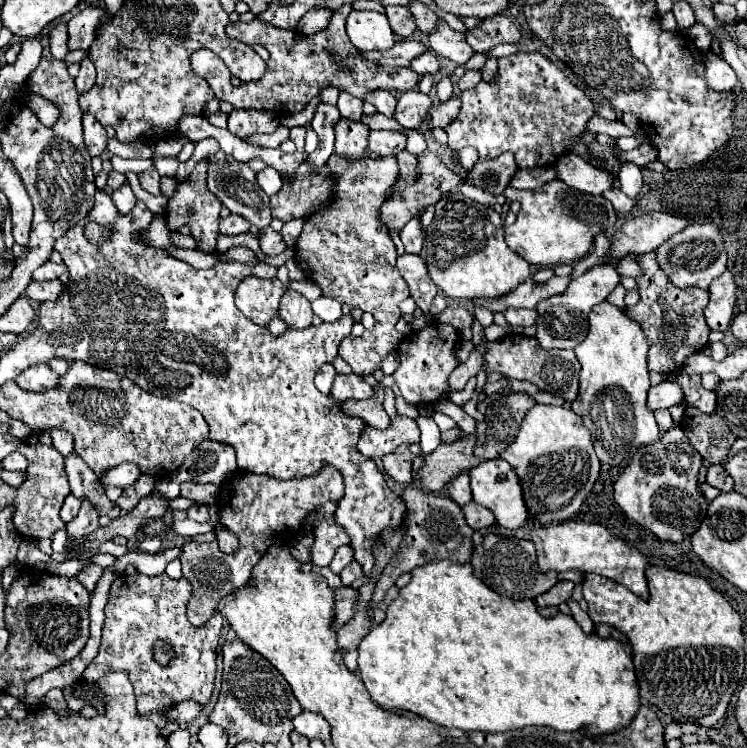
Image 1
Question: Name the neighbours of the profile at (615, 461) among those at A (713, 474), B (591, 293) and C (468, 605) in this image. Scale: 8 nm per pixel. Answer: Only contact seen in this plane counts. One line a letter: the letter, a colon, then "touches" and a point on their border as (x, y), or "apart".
A: apart
B: touches (588, 316)
C: apart

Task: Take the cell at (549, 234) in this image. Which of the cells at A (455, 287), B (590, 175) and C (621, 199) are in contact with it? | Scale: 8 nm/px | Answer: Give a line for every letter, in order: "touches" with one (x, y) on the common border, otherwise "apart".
A: touches (515, 251)
B: touches (577, 190)
C: touches (612, 205)

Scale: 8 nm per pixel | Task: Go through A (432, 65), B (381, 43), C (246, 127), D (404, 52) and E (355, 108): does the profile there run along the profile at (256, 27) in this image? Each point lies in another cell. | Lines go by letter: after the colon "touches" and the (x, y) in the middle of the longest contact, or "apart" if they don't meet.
A: touches (414, 71)
B: touches (347, 33)
C: touches (258, 109)
D: touches (377, 63)
E: touches (351, 94)

